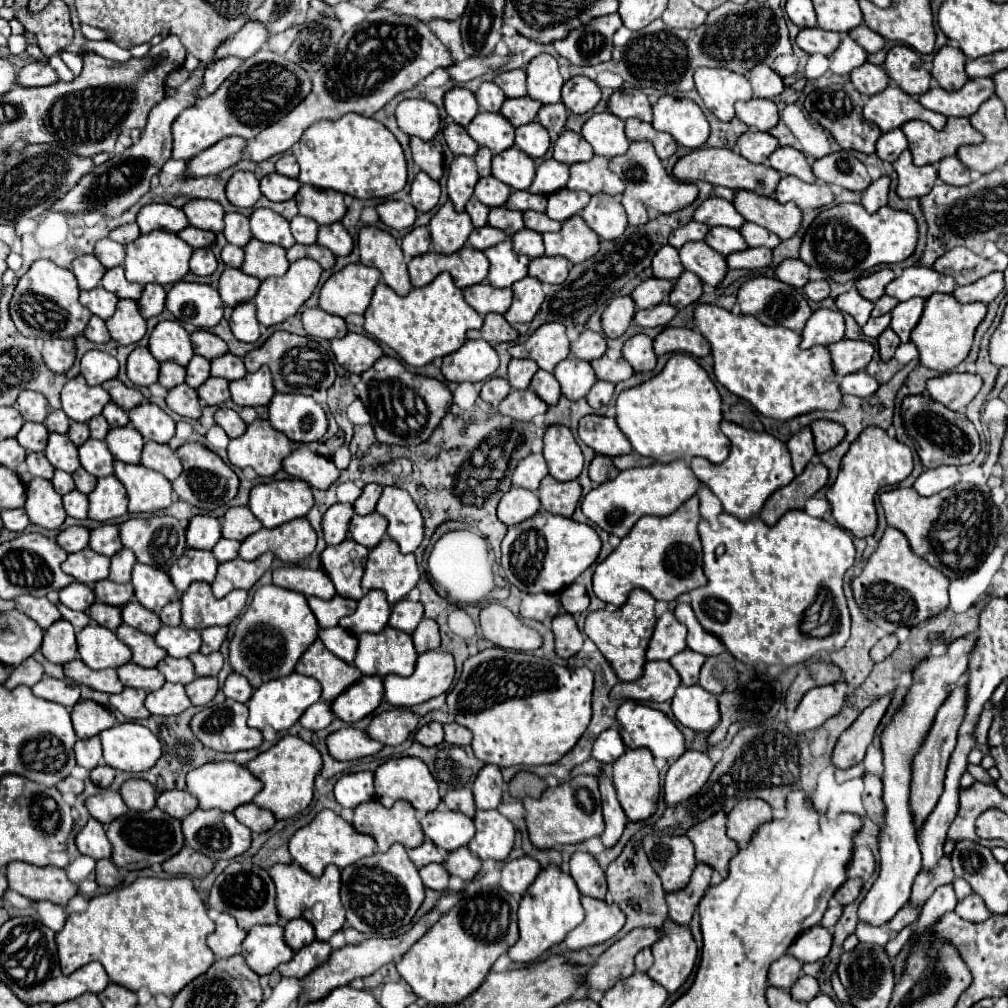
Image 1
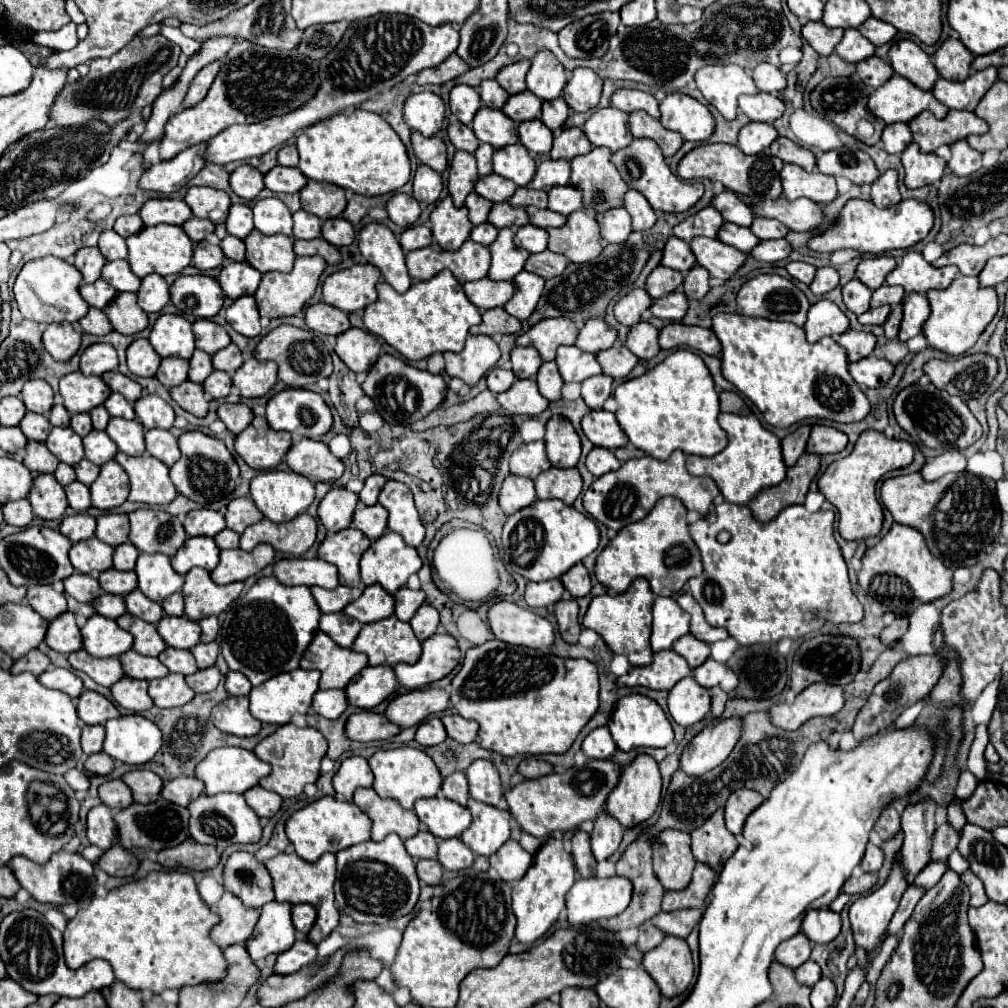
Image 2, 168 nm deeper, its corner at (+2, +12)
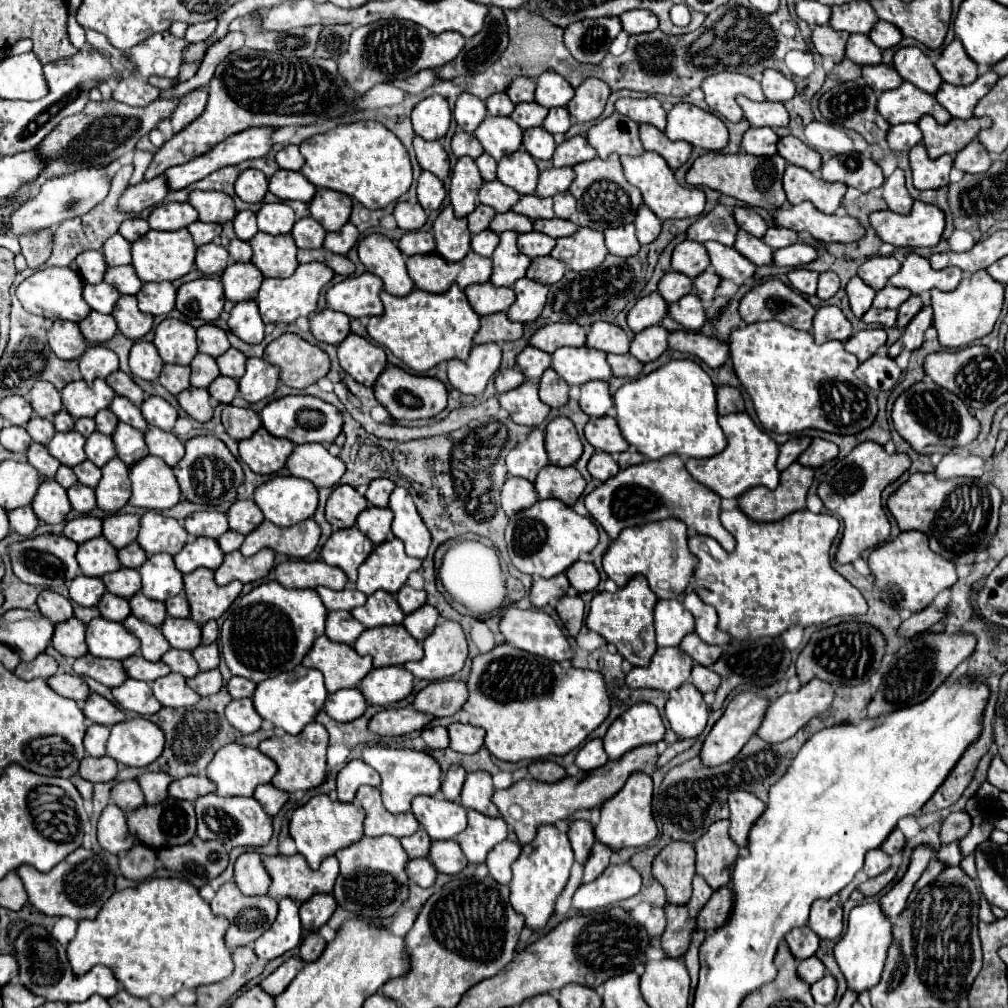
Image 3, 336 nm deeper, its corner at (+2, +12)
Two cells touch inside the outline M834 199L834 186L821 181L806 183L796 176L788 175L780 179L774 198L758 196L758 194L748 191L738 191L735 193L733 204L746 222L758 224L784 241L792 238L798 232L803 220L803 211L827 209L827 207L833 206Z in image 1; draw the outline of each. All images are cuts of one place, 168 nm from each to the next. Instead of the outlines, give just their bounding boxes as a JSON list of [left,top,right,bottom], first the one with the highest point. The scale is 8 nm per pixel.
[[774,176,834,211],[733,191,803,241]]

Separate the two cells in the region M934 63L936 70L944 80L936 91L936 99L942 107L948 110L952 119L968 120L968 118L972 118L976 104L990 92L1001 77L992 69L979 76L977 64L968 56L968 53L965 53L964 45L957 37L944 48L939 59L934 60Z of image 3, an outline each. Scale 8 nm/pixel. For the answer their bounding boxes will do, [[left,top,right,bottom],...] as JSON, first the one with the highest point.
[[934,37,978,86],[936,69,1000,120]]

